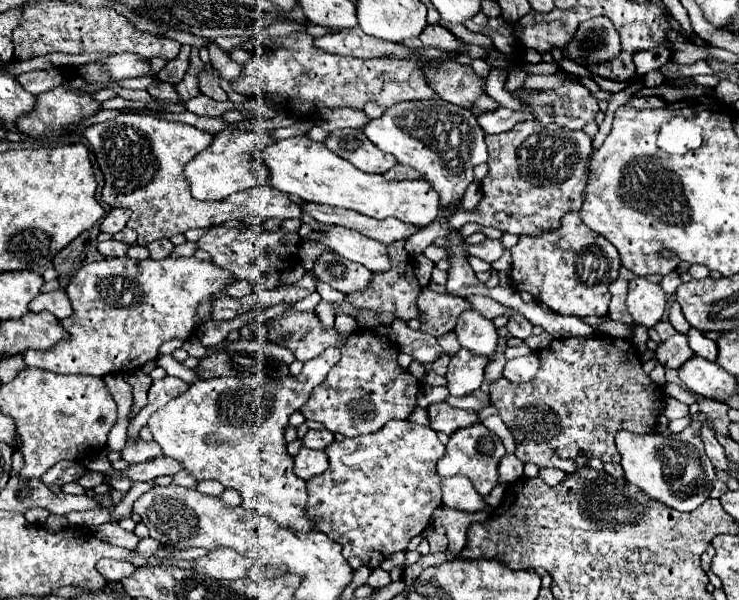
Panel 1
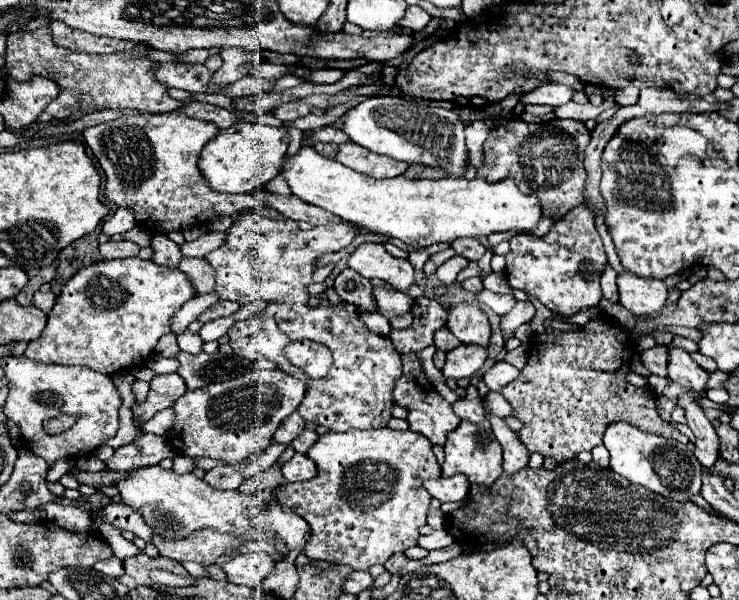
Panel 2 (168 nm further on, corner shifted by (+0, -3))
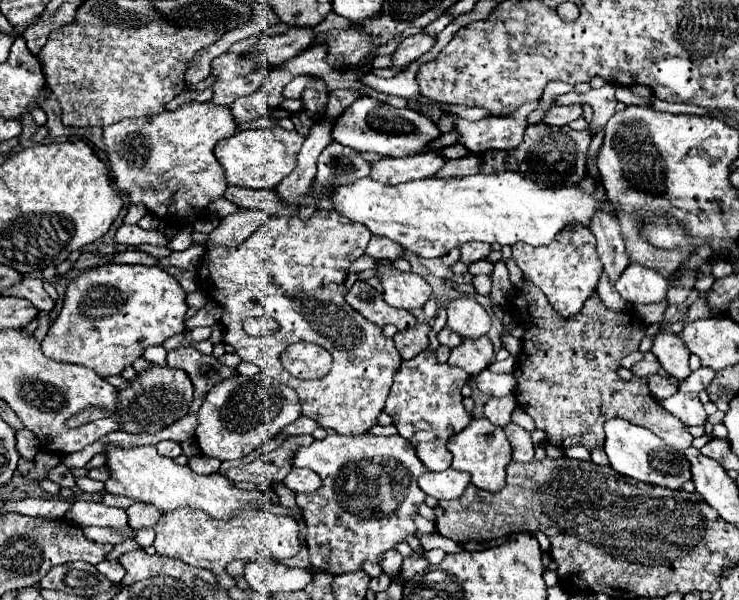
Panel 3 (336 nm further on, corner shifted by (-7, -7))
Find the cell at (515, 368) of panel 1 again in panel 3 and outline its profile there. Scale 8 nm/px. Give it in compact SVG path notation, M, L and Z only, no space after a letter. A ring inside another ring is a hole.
M483 370L475 376L475 386L487 396L507 396L515 394L517 382L513 374L495 374L491 370Z

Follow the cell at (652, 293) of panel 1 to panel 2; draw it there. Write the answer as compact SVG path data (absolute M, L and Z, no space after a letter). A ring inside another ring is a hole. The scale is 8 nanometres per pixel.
M624 272L618 276L618 290L620 304L634 316L658 316L668 298L668 288L662 280L640 278L632 272Z

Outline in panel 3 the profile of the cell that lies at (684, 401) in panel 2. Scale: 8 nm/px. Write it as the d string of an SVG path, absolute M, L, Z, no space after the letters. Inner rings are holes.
M675 392L673 396L665 400L657 400L665 410L669 410L673 416L677 416L685 426L699 426L707 422L707 414L703 410L703 404L699 396L689 396L683 392Z

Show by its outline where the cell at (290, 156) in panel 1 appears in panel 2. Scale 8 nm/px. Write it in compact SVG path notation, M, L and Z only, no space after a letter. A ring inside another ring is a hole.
M302 146L294 156L284 158L280 172L296 198L324 208L348 222L366 226L372 232L388 234L420 248L464 236L478 238L502 230L532 230L542 214L538 200L522 194L514 180L500 180L498 184L488 184L480 178L408 180L398 176L376 180L320 156L314 146Z

